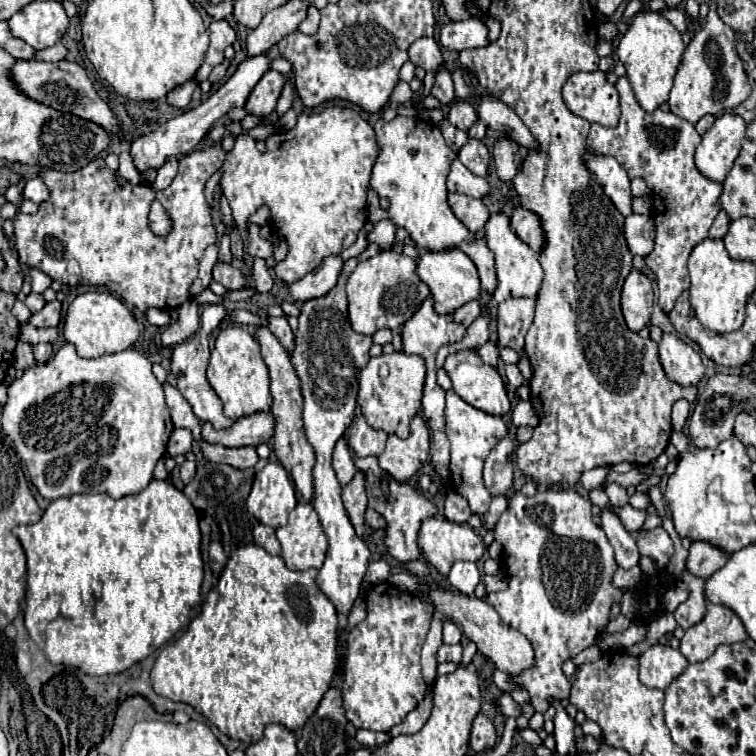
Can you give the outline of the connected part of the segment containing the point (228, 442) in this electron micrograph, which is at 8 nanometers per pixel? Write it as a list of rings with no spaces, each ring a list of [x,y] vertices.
[[[255,412],[251,416],[239,418],[227,430],[215,430],[209,422],[201,422],[201,436],[209,444],[221,444],[227,448],[241,448],[241,446],[259,446],[269,442],[273,436],[275,420],[269,412]]]

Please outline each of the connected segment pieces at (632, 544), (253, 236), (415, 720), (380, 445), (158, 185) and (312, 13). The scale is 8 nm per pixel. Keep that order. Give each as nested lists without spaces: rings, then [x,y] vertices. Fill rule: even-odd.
[[[603,510],[603,514],[601,514],[601,526],[603,526],[603,530],[605,530],[611,546],[615,548],[615,560],[617,560],[617,564],[621,568],[625,568],[625,570],[631,570],[633,566],[637,566],[637,562],[639,562],[637,542],[621,526],[619,518],[611,510]]]
[[[251,224],[249,226],[249,238],[247,238],[247,252],[253,258],[271,258],[273,256],[273,244],[269,240],[263,240],[259,236],[260,227]]]
[[[429,688],[425,700],[423,700],[413,712],[409,712],[401,724],[393,726],[393,728],[389,730],[389,734],[391,734],[391,736],[399,736],[399,734],[413,734],[413,732],[419,732],[419,730],[423,728],[425,720],[429,718],[431,708],[433,708],[433,700],[431,700],[431,696],[433,696],[433,694],[431,694],[431,688]]]
[[[357,416],[347,432],[347,442],[355,456],[379,456],[385,450],[387,434],[383,430],[371,428],[363,416]]]
[[[171,158],[171,160],[167,160],[167,162],[157,170],[157,178],[155,178],[155,182],[153,182],[153,188],[155,188],[155,190],[167,188],[167,186],[171,184],[171,180],[175,178],[175,174],[177,174],[177,160]]]
[[[311,4],[309,6],[309,14],[307,14],[307,18],[299,24],[299,30],[301,32],[305,32],[305,34],[313,34],[313,32],[317,32],[317,28],[319,28],[319,10]]]

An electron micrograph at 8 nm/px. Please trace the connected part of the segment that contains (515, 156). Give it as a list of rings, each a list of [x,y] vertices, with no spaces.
[[[507,136],[499,138],[493,148],[493,158],[497,166],[497,174],[503,182],[509,182],[517,174],[517,164],[519,164],[519,144]]]

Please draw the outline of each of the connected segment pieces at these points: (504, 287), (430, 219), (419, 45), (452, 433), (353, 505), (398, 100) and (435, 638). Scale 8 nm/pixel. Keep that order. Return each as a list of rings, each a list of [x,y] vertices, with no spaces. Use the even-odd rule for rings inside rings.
[[[493,212],[487,220],[487,224],[481,230],[483,240],[487,242],[489,250],[495,256],[495,268],[497,268],[497,280],[499,286],[493,294],[495,302],[503,302],[509,296],[537,296],[539,288],[541,288],[541,280],[543,280],[543,268],[537,260],[537,252],[533,252],[513,230],[511,230],[511,222],[509,216],[503,212]]]
[[[395,116],[391,122],[379,118],[375,122],[375,136],[379,154],[371,172],[371,188],[391,200],[389,218],[405,228],[417,246],[433,252],[453,250],[461,242],[473,242],[475,234],[457,220],[447,204],[445,180],[449,164],[457,154],[445,144],[441,130],[415,116]]]
[[[419,38],[417,42],[411,44],[408,50],[409,61],[414,65],[425,69],[426,74],[423,79],[422,98],[431,94],[435,81],[435,70],[443,61],[441,46],[437,44],[435,38]]]
[[[447,390],[447,408],[445,408],[445,418],[447,418],[447,436],[451,442],[451,476],[453,476],[453,488],[467,498],[471,510],[479,516],[485,516],[491,504],[491,494],[483,486],[481,470],[483,462],[489,456],[489,452],[497,446],[500,436],[506,436],[508,429],[499,418],[485,414],[471,404],[467,404],[461,396],[457,396],[453,390]]]
[[[357,470],[353,480],[343,486],[343,504],[349,520],[355,526],[355,532],[363,536],[365,532],[365,510],[367,510],[367,494],[365,494],[365,474]]]
[[[399,82],[399,84],[395,86],[393,94],[391,94],[391,102],[395,102],[395,104],[407,104],[407,102],[411,102],[413,98],[415,98],[415,96],[413,96],[413,92],[411,92],[411,88],[409,88],[407,82]]]
[[[393,574],[393,576],[389,576],[387,582],[393,588],[402,592],[411,592],[411,594],[419,594],[421,590],[427,590],[429,592],[429,598],[431,598],[431,602],[435,606],[435,616],[433,616],[429,634],[427,634],[421,650],[421,671],[425,684],[433,684],[437,677],[436,653],[441,644],[443,620],[445,618],[451,618],[453,622],[457,622],[463,628],[463,634],[469,640],[473,640],[477,644],[479,652],[485,654],[501,672],[505,672],[509,676],[517,676],[517,674],[521,674],[523,670],[527,670],[527,668],[531,668],[535,664],[535,654],[533,654],[533,648],[531,648],[529,640],[519,630],[515,630],[509,624],[505,624],[499,618],[499,614],[495,612],[495,608],[489,606],[485,600],[479,600],[475,596],[469,598],[465,594],[447,592],[447,590],[441,590],[441,588],[435,588],[435,586],[429,586],[427,588],[413,574]]]

